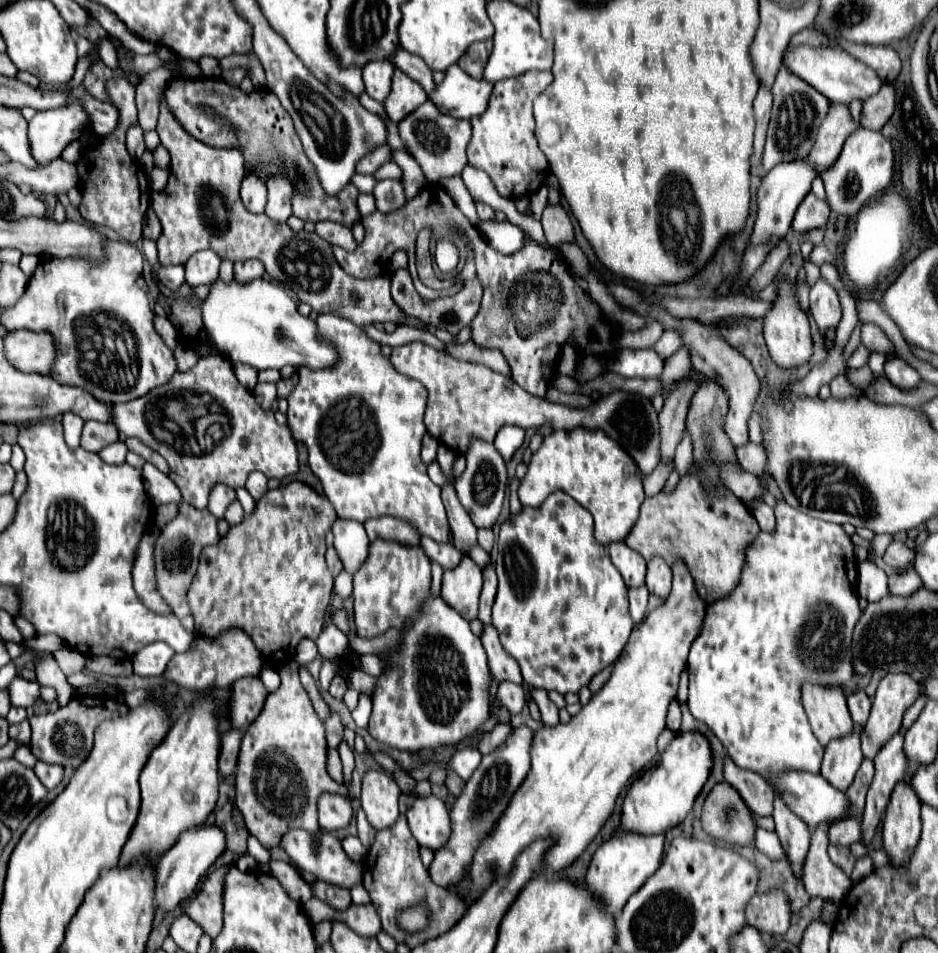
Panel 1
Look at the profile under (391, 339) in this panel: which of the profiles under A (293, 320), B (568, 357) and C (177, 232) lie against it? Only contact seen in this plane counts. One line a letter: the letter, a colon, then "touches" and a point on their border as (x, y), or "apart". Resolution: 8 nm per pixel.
A: apart
B: apart
C: touches (412, 326)

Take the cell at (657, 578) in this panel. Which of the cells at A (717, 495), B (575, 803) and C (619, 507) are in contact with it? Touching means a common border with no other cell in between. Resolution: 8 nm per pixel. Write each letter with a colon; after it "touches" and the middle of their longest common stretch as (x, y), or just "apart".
A: touches (662, 558)
B: touches (671, 584)
C: apart

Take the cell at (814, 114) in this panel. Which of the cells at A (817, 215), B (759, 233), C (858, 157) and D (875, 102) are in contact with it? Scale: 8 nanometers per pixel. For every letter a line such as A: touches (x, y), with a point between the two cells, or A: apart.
A: apart
B: touches (782, 162)
C: apart
D: apart

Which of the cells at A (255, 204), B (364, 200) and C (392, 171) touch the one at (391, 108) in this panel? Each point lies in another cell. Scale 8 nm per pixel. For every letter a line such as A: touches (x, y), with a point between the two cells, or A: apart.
A: apart
B: apart
C: apart

